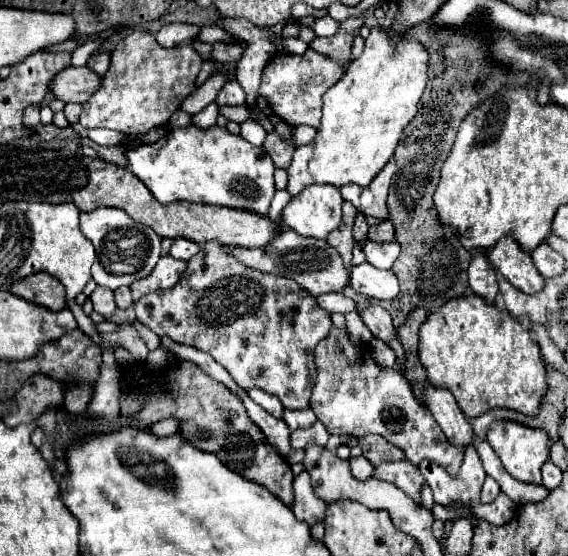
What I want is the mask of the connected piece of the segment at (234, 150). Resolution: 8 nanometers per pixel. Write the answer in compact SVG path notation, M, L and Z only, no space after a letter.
M196 125L172 129L160 141L128 151L126 159L130 171L160 203L182 199L190 203L222 205L266 215L276 191L274 163L264 147L256 147L218 125L208 129L200 129Z

